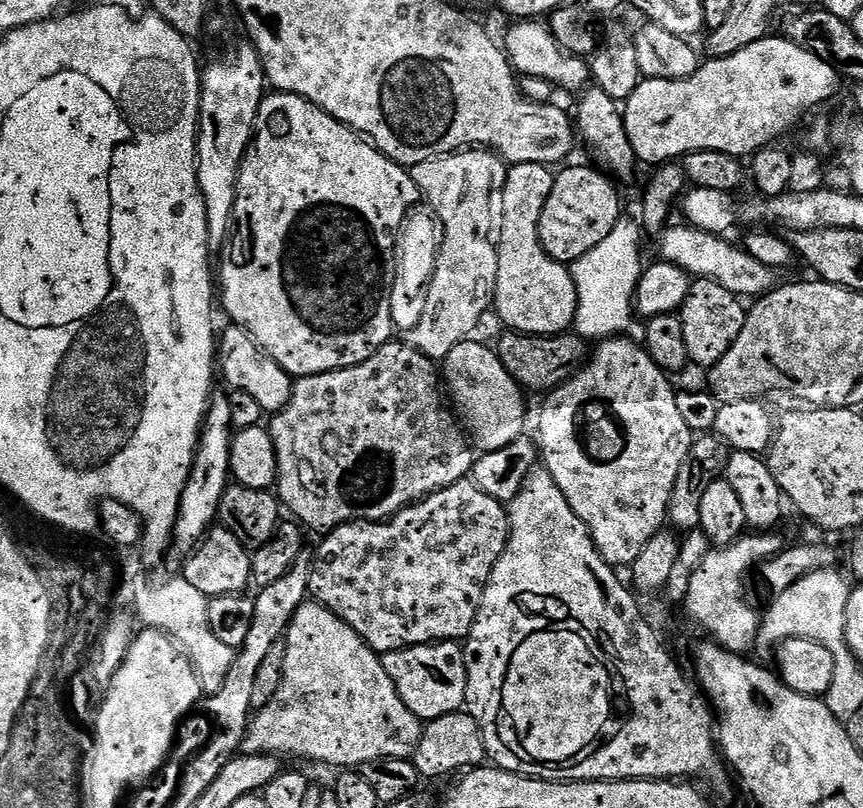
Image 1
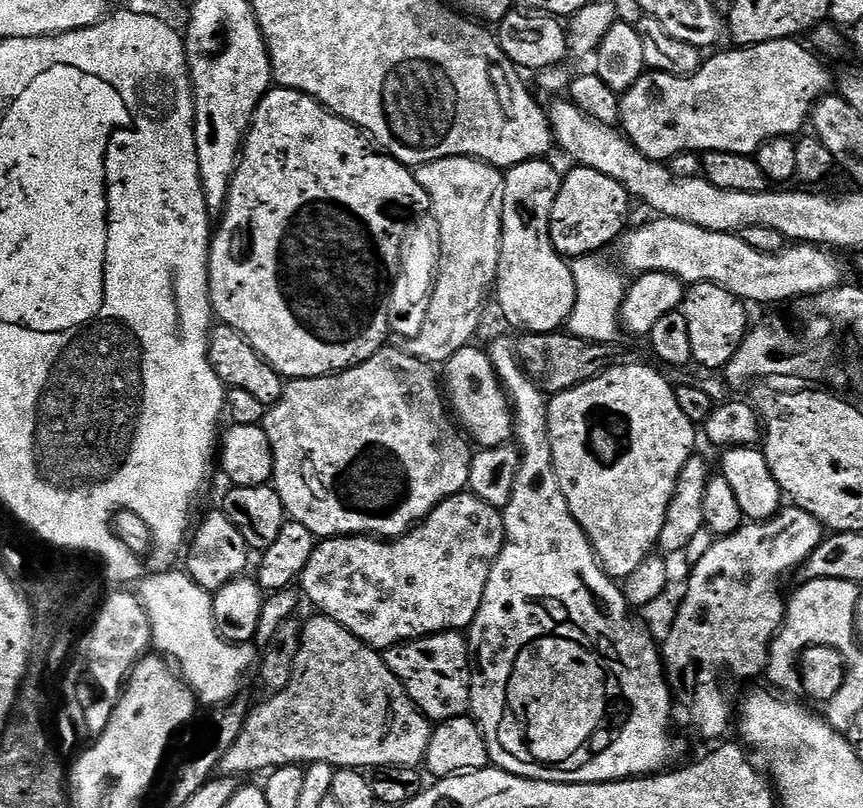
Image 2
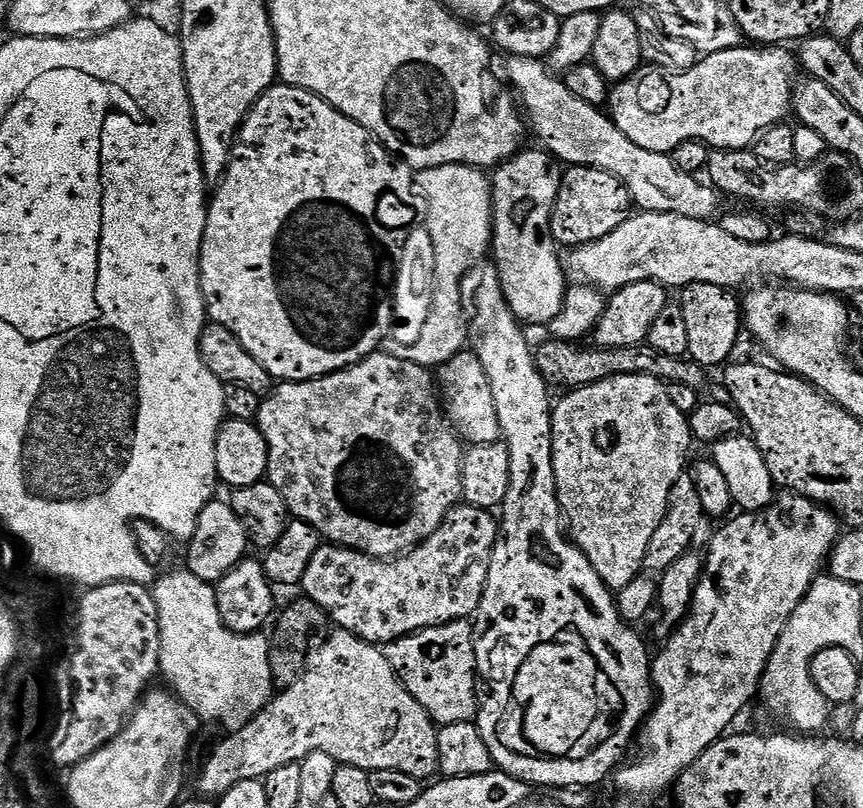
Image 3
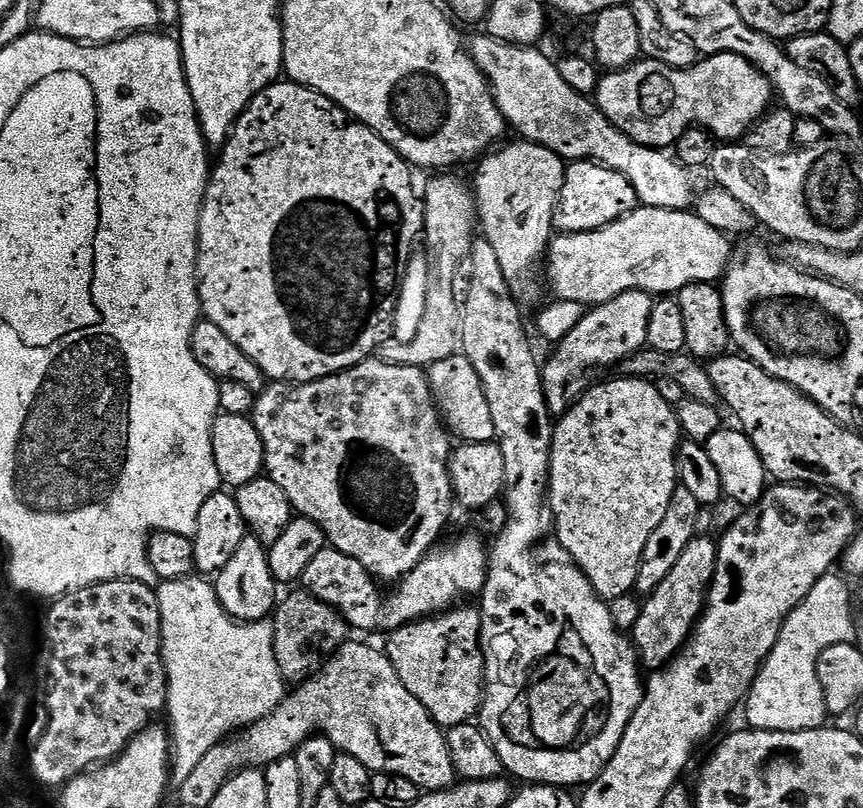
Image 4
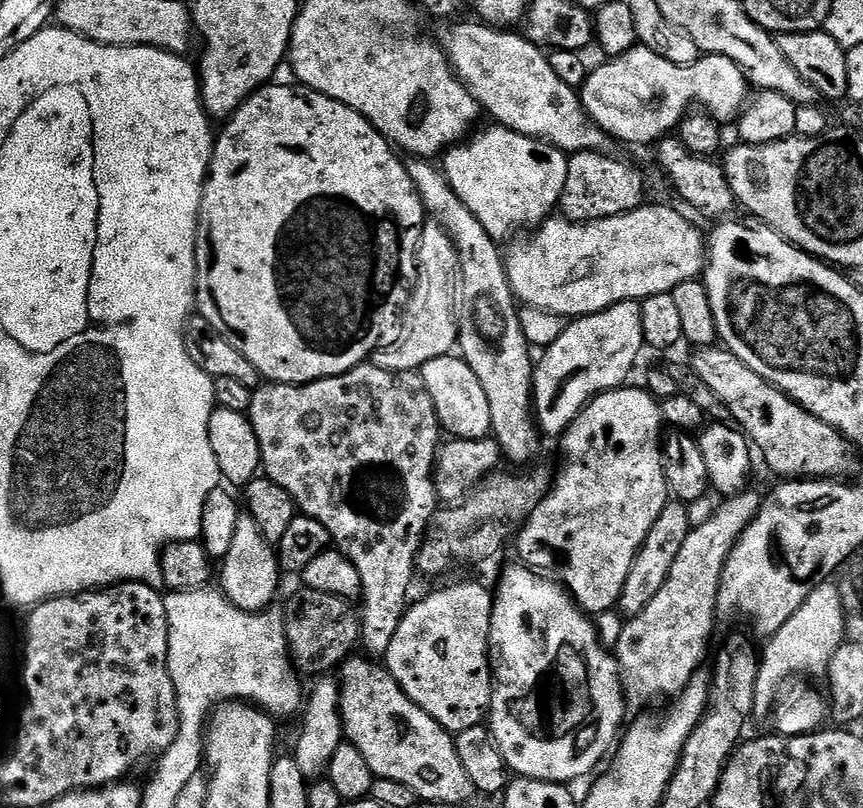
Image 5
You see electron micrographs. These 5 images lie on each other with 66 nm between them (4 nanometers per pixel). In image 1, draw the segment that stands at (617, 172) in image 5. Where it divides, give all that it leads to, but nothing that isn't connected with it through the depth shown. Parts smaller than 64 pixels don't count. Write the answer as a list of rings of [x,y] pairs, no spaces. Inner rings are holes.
[[[561,167],[555,173],[556,181],[550,190],[550,198],[546,198],[546,206],[540,219],[540,241],[546,254],[565,266],[571,266],[575,260],[582,258],[582,254],[590,254],[590,250],[594,250],[594,246],[598,246],[598,242],[602,242],[602,238],[606,238],[606,234],[610,234],[610,230],[614,230],[616,223],[622,219],[620,192],[612,185],[614,180],[611,175],[605,174],[599,167],[568,167]]]

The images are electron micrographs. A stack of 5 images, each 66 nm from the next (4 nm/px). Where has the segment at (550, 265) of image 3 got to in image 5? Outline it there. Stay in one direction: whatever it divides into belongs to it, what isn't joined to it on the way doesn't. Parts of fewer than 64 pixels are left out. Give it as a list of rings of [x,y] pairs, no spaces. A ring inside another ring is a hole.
[[[481,127],[475,134],[469,135],[463,142],[443,153],[442,171],[454,194],[458,194],[462,202],[466,202],[466,210],[470,210],[470,214],[474,214],[474,218],[478,218],[478,222],[486,226],[486,234],[490,234],[498,242],[508,242],[517,234],[543,224],[557,211],[560,195],[566,186],[568,156],[561,148],[547,144],[544,140],[535,140],[532,136],[518,134],[509,128],[491,127]]]

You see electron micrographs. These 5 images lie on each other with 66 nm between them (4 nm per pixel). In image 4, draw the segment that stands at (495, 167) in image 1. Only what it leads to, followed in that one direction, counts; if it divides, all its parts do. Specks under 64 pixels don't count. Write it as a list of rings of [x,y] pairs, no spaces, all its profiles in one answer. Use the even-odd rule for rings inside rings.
[[[436,174],[425,188],[422,188],[422,199],[424,201],[424,231],[422,233],[423,243],[428,243],[426,253],[429,266],[429,289],[426,290],[426,310],[423,311],[422,322],[419,323],[418,334],[409,344],[393,343],[385,347],[382,352],[383,359],[389,360],[391,364],[402,366],[414,366],[415,368],[427,369],[429,364],[442,362],[446,358],[457,355],[461,351],[460,342],[460,313],[461,305],[458,303],[458,292],[456,296],[456,271],[467,261],[468,251],[472,248],[474,239],[474,225],[477,223],[476,202],[474,193],[467,183],[464,184],[456,174]]]

